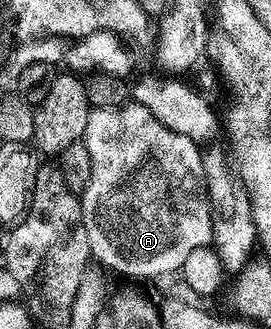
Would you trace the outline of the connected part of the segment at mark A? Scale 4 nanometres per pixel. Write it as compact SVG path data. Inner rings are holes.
M127 103L121 109L91 109L88 115L89 129L148 129L148 159L146 159L146 169L142 169L142 177L138 177L138 181L134 181L134 185L126 185L126 189L122 189L122 193L114 193L114 197L122 197L122 201L114 201L114 197L106 197L106 201L102 201L102 209L98 209L98 213L90 213L90 217L86 217L84 223L84 231L90 229L90 238L88 238L88 247L90 248L91 258L99 266L107 265L114 273L123 273L126 277L162 277L165 273L177 274L182 268L184 259L188 259L188 255L192 255L192 251L207 248L214 239L214 224L212 223L212 211L210 210L210 195L206 189L206 176L204 175L204 167L202 159L203 150L200 151L199 142L188 139L186 135L177 135L174 131L168 129L164 123L157 121L156 117L146 109L135 103ZM153 177L158 181L158 187L154 187Z

